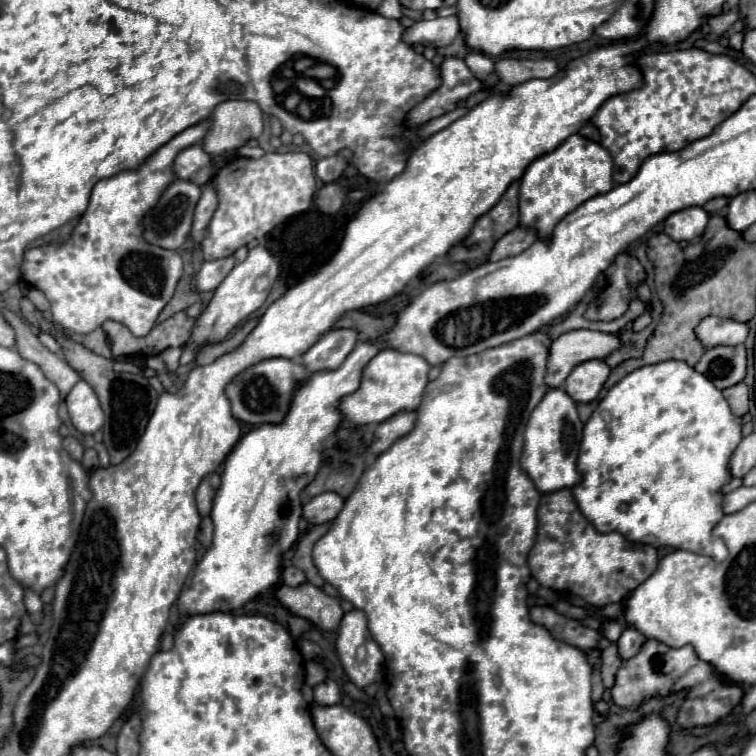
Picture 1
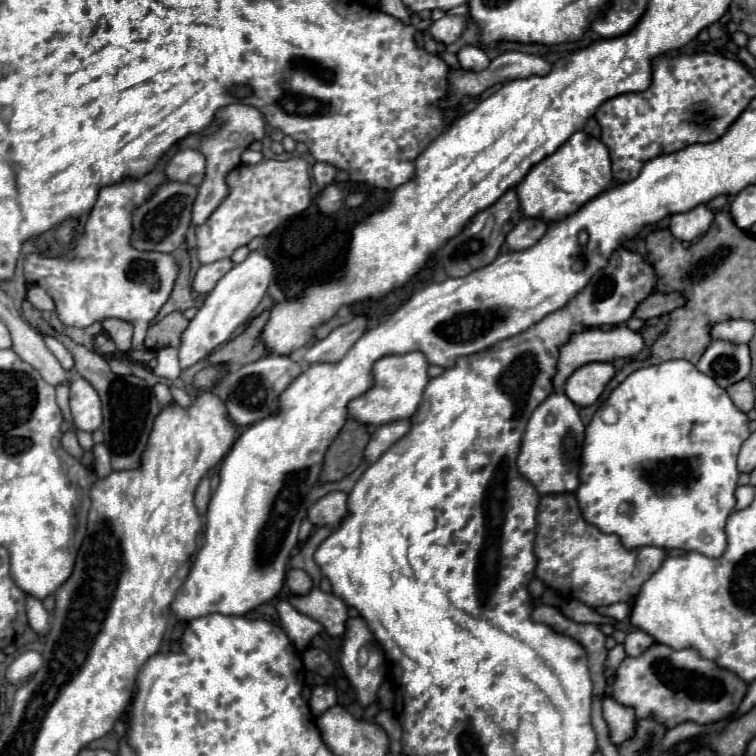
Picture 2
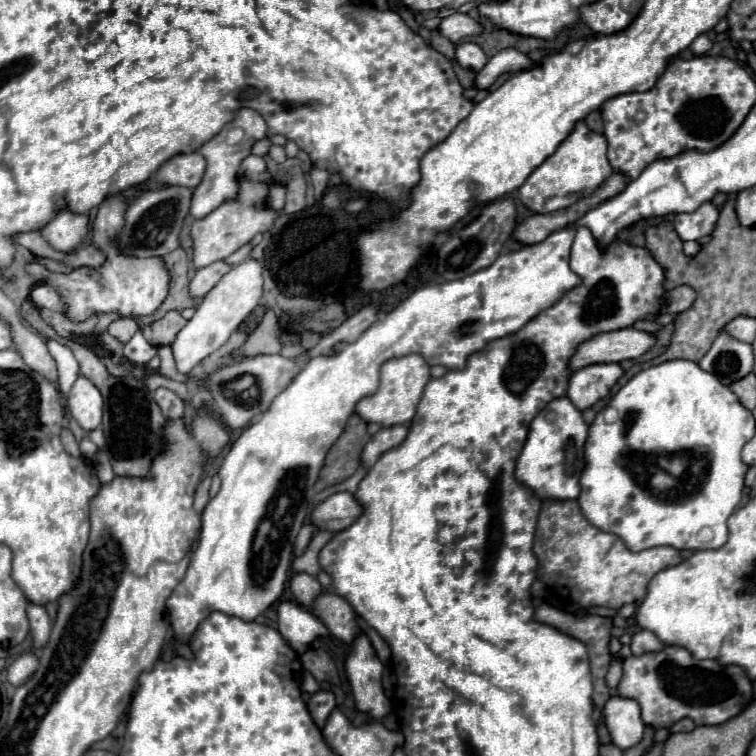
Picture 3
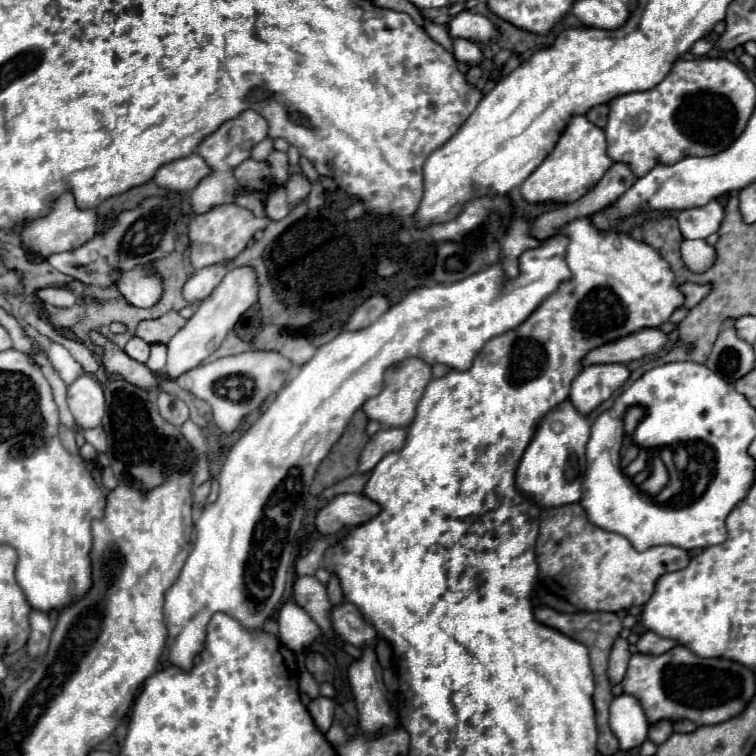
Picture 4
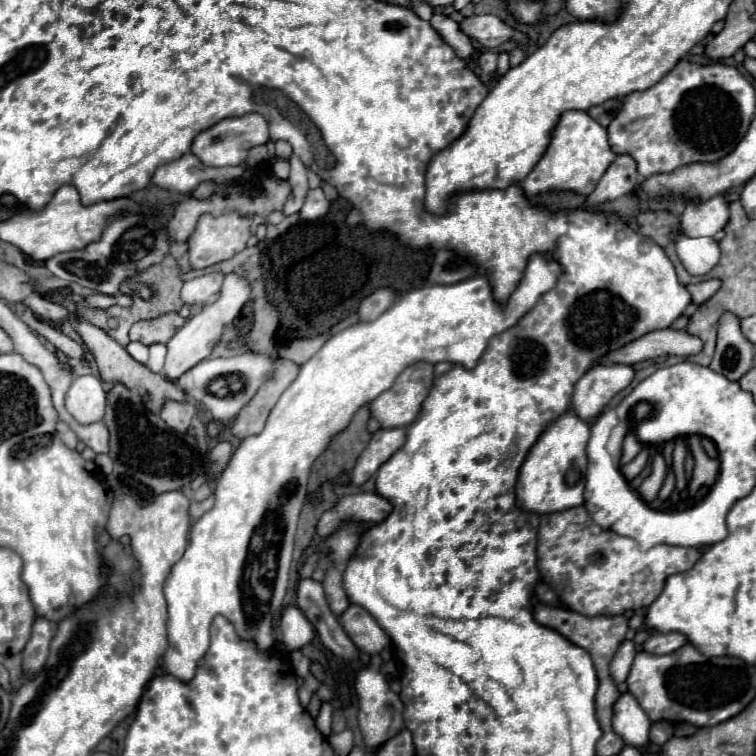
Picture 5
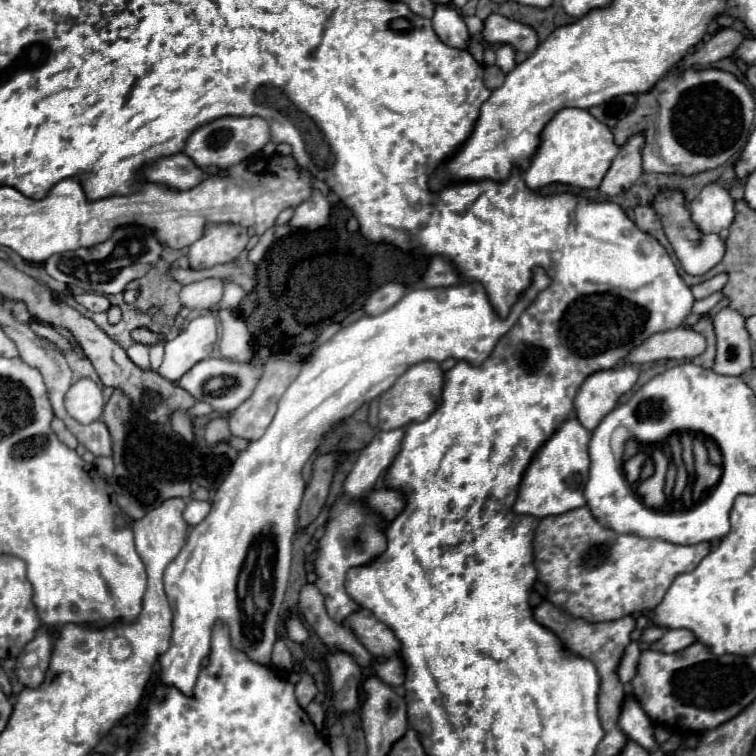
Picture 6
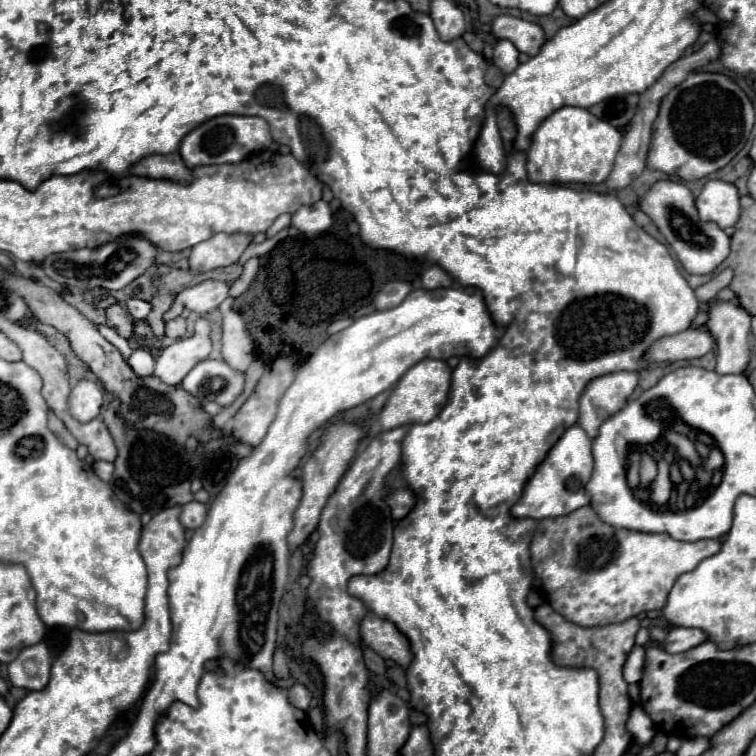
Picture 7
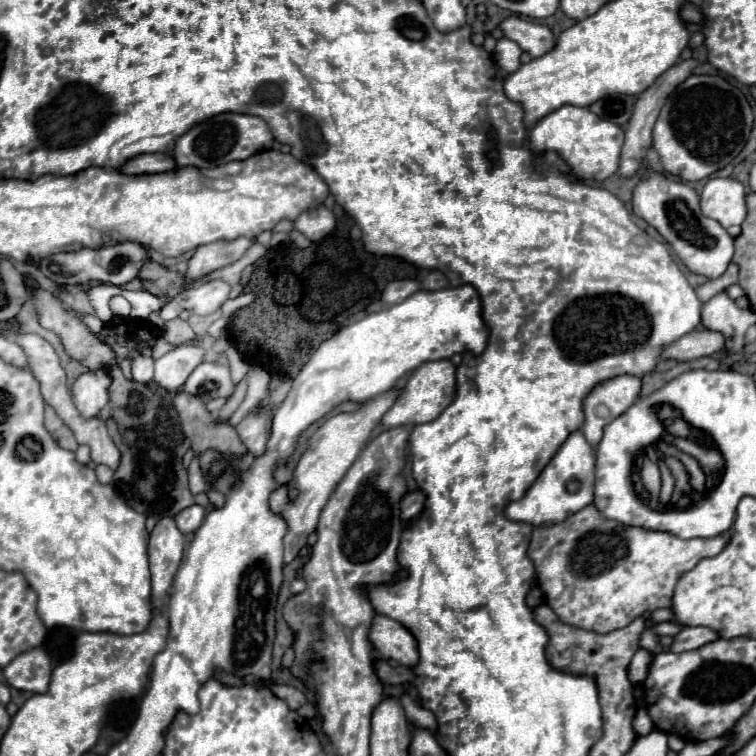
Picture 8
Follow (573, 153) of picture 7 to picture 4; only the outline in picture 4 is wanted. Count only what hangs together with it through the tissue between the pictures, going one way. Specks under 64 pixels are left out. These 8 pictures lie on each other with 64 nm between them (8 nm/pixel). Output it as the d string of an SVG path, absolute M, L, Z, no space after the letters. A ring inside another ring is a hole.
M574 116L572 122L566 126L564 134L560 136L556 148L550 156L524 180L520 186L522 198L530 204L570 204L582 198L586 192L598 184L598 180L608 172L614 162L606 154L606 138L604 132L590 124L586 116Z

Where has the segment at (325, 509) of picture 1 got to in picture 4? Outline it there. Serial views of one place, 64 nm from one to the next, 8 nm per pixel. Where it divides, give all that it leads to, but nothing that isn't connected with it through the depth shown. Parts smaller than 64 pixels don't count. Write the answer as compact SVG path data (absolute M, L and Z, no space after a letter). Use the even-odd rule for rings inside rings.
M338 494L318 510L314 524L320 534L338 534L370 520L378 510L380 508L362 494Z

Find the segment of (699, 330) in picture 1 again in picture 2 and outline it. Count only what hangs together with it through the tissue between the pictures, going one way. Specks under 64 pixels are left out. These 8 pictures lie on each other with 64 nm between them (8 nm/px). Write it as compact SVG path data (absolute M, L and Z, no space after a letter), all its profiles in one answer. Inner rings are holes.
M726 320L712 324L710 336L714 340L730 340L732 344L748 344L754 334L754 322L750 320Z

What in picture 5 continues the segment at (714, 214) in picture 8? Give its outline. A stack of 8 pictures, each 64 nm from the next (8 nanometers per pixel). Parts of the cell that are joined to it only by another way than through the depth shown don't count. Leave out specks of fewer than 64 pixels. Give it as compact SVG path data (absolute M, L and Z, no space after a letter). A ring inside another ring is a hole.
M714 196L702 204L690 202L680 216L680 224L686 236L698 238L698 236L714 236L716 232L724 230L728 218L730 218L728 202L724 200L724 196Z

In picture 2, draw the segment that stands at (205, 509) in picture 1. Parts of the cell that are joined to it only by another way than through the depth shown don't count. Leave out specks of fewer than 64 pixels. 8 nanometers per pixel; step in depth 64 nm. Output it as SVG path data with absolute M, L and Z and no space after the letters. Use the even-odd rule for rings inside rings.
M204 478L200 482L200 486L196 488L196 506L198 506L198 510L200 510L202 516L206 514L206 504L210 502L210 496L212 496L212 492L210 492L210 480Z

